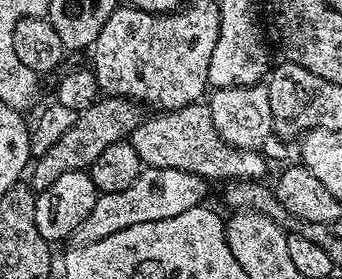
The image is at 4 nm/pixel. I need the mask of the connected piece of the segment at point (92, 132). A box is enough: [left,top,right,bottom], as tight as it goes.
[29,95,145,193]

